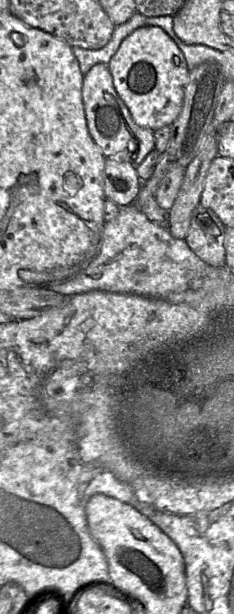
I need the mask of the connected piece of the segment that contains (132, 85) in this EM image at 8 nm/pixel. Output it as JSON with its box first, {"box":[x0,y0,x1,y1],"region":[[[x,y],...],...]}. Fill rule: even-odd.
{"box":[108,27,190,131],"region":[[[161,27],[134,30],[122,41],[108,66],[114,87],[137,125],[156,131],[178,118],[190,72],[184,54]]]}

